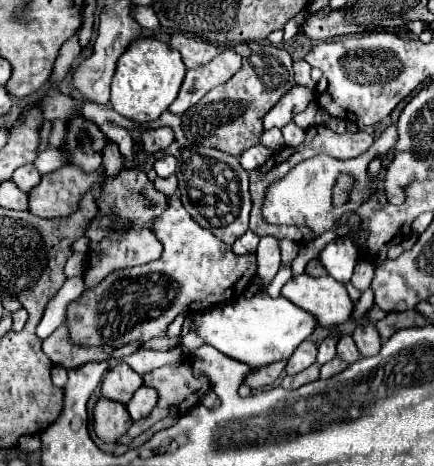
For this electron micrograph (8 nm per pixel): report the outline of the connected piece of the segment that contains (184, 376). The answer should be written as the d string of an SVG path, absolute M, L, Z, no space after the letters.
M179 361L179 363L173 363L173 365L163 365L159 369L153 369L149 373L143 375L143 383L147 387L153 387L157 393L159 393L159 401L155 405L155 409L151 411L151 415L147 419L139 419L131 425L131 429L119 439L119 443L125 443L129 445L137 435L141 435L143 431L147 431L151 425L155 425L159 419L171 415L175 411L175 407L179 407L179 413L187 411L189 407L197 405L201 401L201 397L205 395L205 391L209 389L209 381L205 375L199 375L199 377L193 377L193 365L191 361Z

